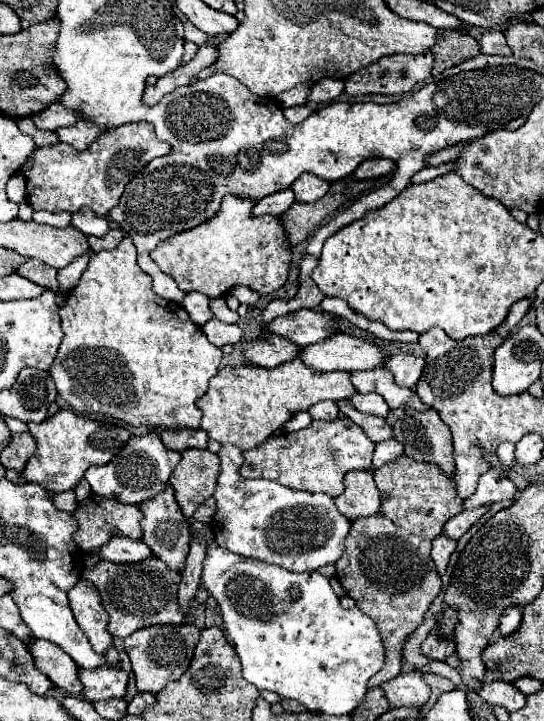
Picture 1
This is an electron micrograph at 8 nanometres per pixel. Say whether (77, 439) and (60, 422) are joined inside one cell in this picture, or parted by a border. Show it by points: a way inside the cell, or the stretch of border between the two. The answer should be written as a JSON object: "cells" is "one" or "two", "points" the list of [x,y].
{"cells":"one","points":[[70,426]]}

